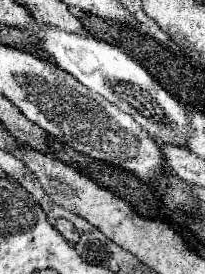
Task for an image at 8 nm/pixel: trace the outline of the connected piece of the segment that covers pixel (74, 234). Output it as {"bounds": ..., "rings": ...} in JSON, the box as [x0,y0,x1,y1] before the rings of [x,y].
{"bounds":[54,218,78,244],"rings":[[[54,218],[54,228],[70,242],[70,244],[76,244],[78,242],[78,230],[74,228],[72,222],[64,220],[64,218]]]}

